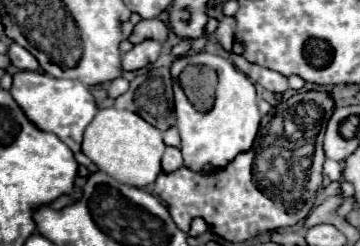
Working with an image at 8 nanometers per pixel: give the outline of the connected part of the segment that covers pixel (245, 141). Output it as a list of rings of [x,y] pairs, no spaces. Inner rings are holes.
[[[193,52],[193,54],[177,58],[171,64],[171,78],[173,78],[173,92],[175,92],[177,130],[181,134],[181,154],[189,170],[201,170],[205,164],[211,164],[213,168],[223,168],[239,152],[251,150],[257,130],[259,130],[259,122],[261,122],[261,112],[257,108],[257,92],[255,92],[253,82],[241,70],[237,70],[231,60],[225,60],[209,52]],[[187,64],[205,64],[205,66],[211,66],[219,74],[215,104],[209,112],[195,110],[191,102],[187,100],[185,92],[181,92],[177,76]]]

